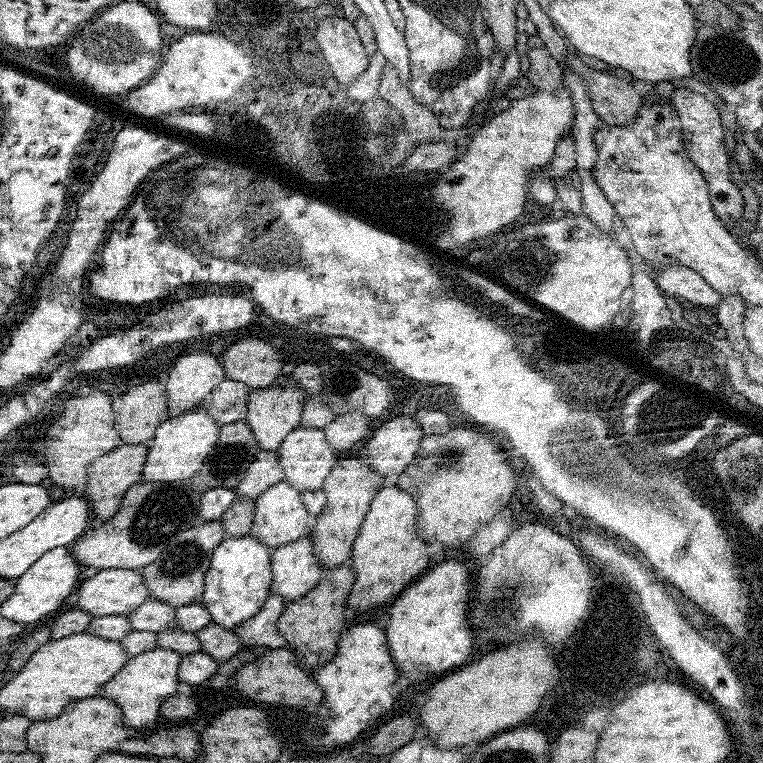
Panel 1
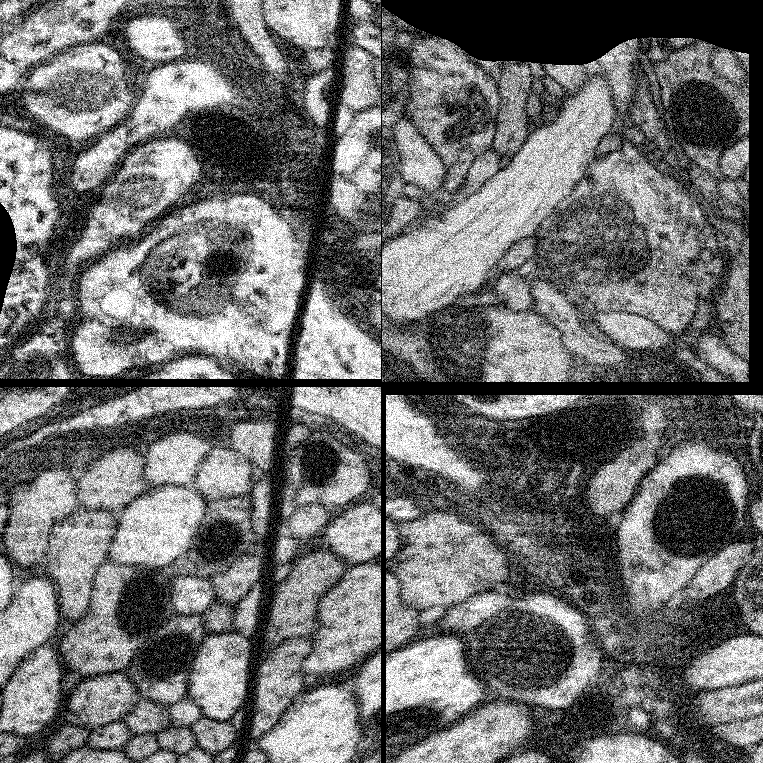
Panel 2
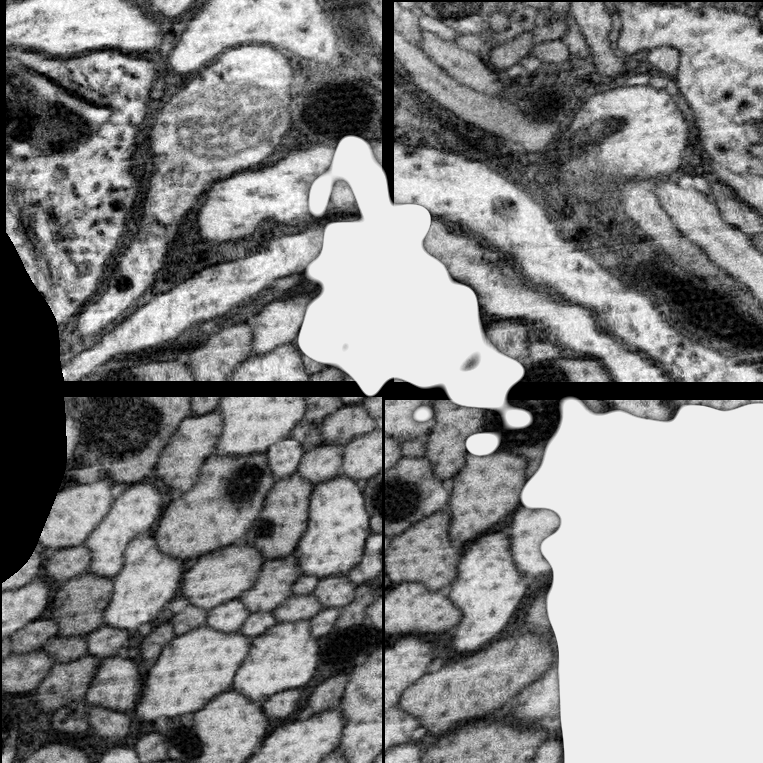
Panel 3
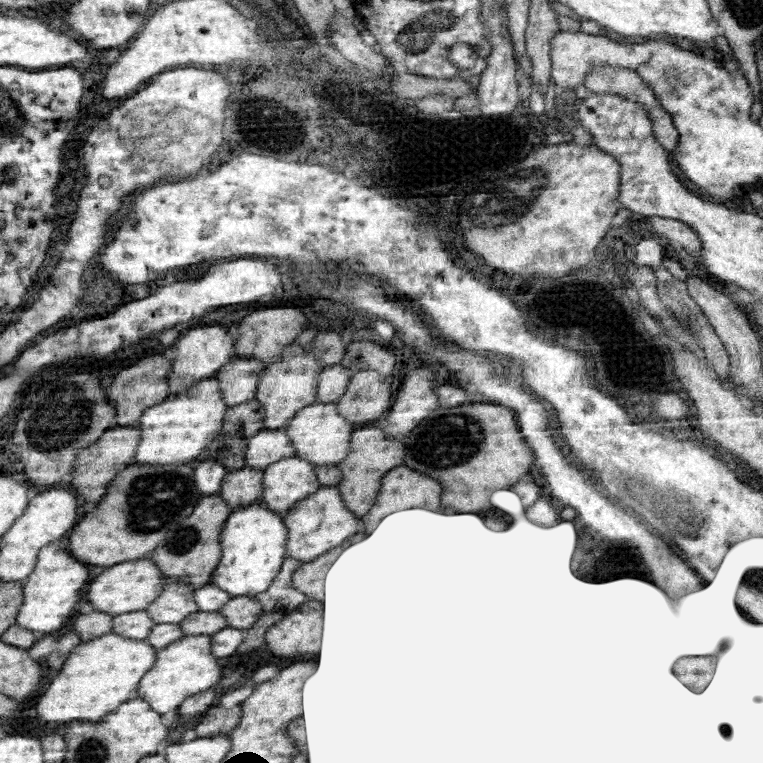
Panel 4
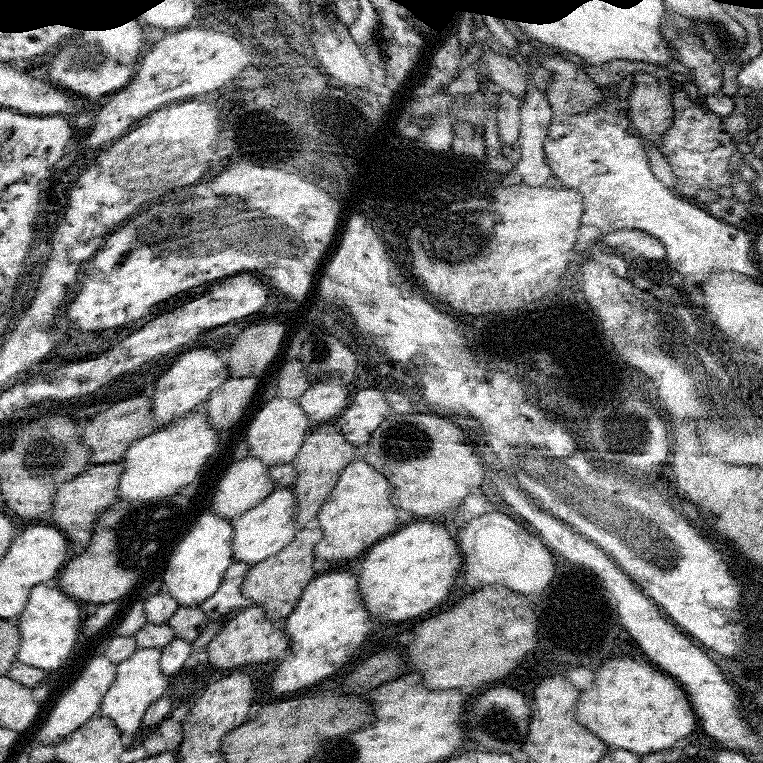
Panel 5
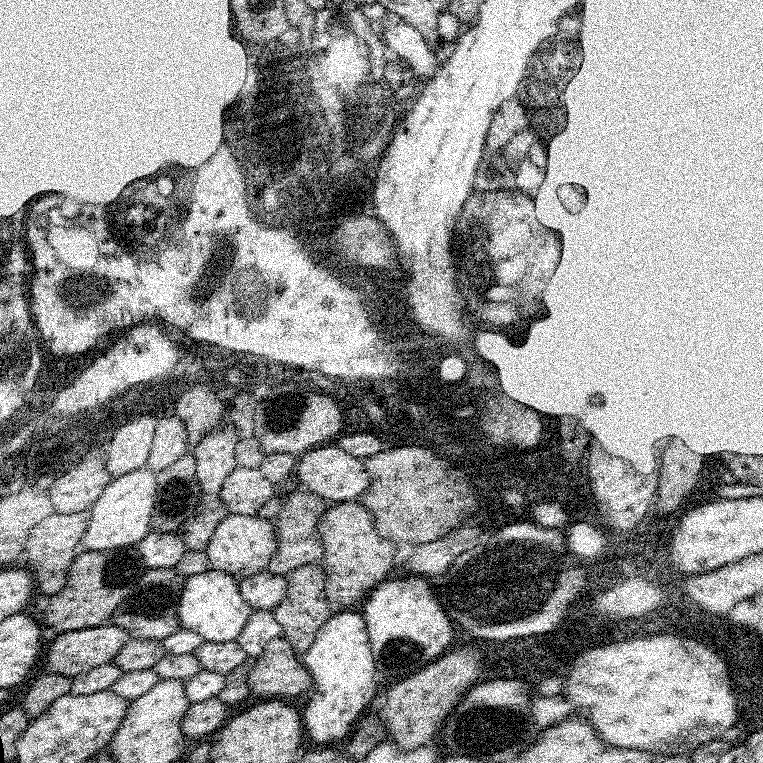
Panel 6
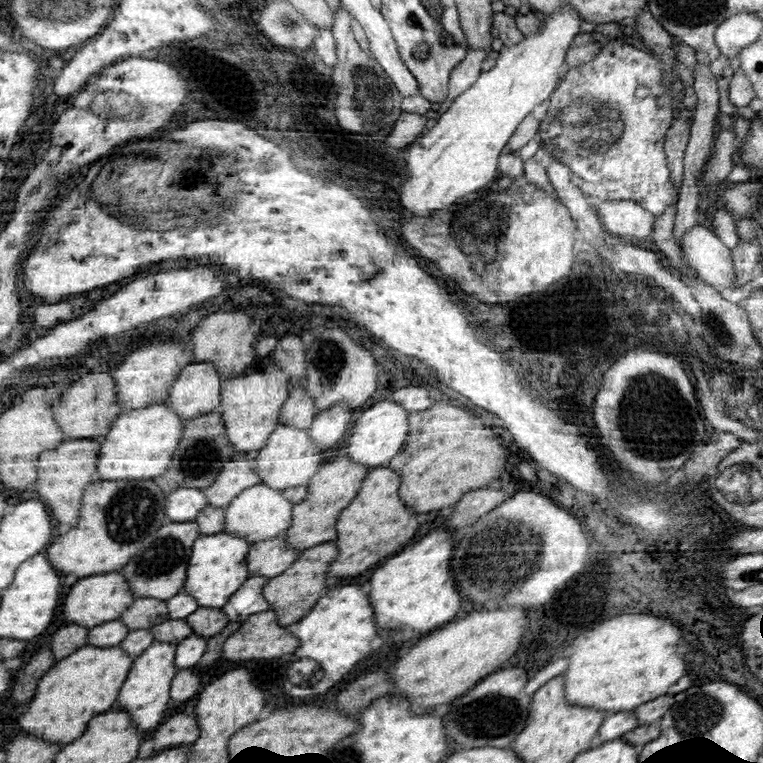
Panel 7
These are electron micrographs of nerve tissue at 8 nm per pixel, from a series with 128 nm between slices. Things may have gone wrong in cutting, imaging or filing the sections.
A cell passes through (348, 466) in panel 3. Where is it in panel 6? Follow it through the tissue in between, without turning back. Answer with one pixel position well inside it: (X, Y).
(243, 545)

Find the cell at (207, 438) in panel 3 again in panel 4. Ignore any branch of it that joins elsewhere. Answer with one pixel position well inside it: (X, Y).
(95, 469)

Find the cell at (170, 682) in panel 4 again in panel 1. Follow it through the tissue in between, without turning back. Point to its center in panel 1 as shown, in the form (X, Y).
(150, 678)

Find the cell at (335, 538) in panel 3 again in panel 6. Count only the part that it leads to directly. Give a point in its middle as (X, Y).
(213, 607)

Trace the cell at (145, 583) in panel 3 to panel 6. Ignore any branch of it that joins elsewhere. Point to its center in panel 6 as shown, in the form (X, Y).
(8, 656)

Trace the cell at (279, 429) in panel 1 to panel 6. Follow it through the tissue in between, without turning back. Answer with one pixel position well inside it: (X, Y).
(215, 455)

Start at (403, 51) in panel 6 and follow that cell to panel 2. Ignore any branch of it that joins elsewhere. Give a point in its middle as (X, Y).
(424, 168)

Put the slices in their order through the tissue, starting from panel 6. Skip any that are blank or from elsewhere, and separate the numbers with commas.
6, 2, 7, 1, 5, 4, 3

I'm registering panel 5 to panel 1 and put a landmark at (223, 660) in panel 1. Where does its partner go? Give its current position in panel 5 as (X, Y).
(184, 646)

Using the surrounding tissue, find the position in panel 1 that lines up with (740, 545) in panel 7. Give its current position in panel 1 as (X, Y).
(747, 572)

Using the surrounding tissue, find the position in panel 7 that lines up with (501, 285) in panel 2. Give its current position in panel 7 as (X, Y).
(502, 178)

